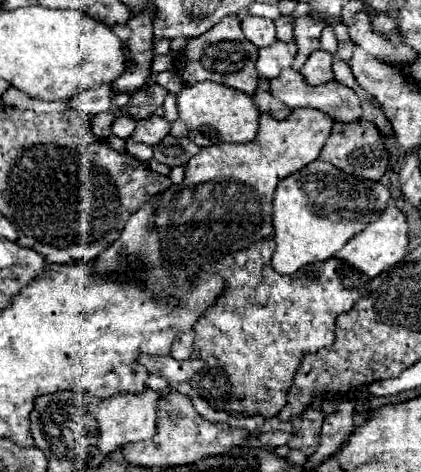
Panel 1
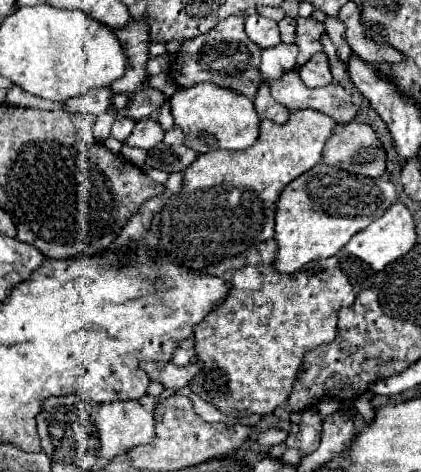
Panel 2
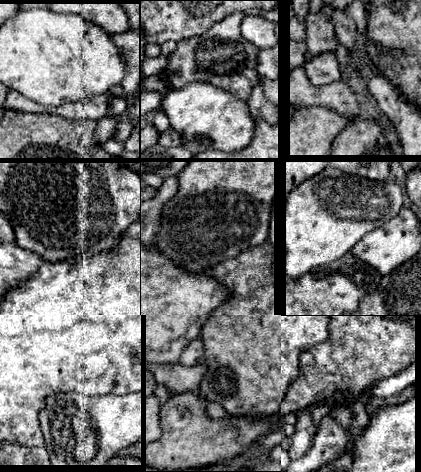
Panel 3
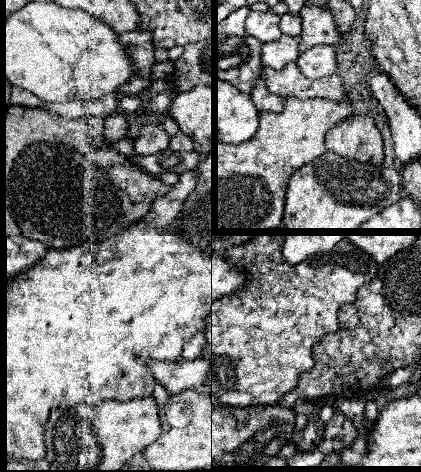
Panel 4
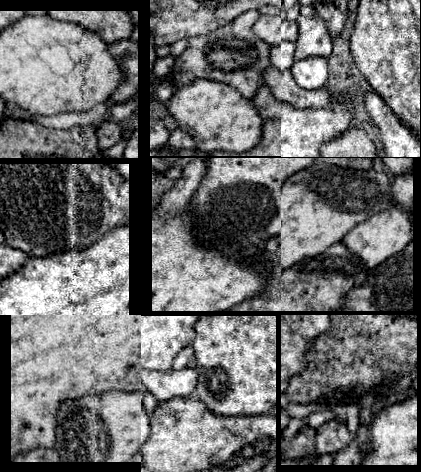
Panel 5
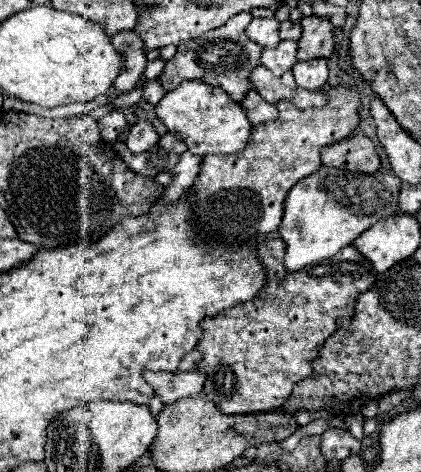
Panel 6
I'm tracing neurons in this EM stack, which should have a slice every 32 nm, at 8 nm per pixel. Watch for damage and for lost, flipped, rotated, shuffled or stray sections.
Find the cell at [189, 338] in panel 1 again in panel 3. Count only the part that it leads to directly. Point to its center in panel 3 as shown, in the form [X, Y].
[195, 352]

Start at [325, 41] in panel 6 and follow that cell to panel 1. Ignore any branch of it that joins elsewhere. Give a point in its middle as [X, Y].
[308, 28]

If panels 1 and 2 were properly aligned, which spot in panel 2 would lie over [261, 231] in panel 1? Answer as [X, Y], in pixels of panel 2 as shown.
[261, 235]

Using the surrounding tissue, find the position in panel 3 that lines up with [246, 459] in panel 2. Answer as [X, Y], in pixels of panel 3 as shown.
[252, 458]

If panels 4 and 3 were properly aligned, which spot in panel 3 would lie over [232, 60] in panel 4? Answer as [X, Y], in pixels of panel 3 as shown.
[227, 65]

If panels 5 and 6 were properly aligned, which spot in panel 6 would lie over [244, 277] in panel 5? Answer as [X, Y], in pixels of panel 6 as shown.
[233, 281]

